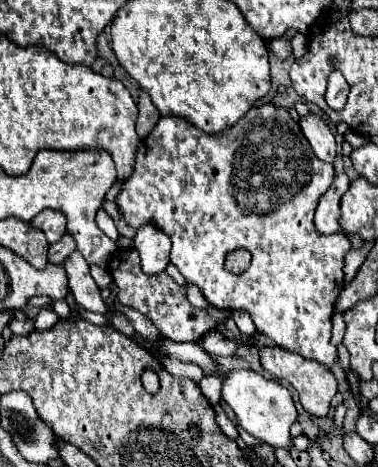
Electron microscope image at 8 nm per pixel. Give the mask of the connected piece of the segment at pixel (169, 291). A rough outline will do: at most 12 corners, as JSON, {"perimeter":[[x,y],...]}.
{"perimeter":[[134,249],[108,263],[118,301],[176,343],[230,317],[194,307],[168,273],[146,275]]}

